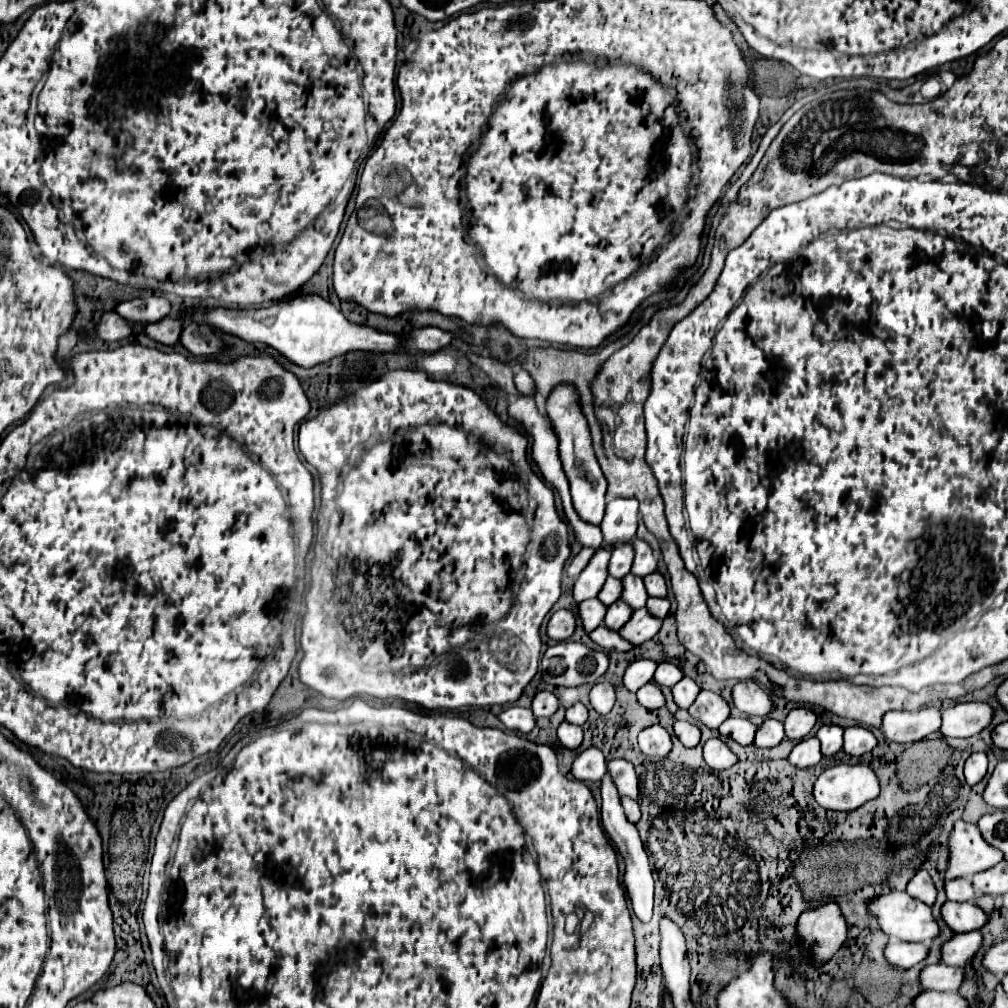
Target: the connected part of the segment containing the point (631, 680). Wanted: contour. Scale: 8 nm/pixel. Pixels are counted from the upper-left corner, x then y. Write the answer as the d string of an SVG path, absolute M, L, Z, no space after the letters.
M635 660L629 664L627 672L623 674L623 686L629 690L629 692L637 692L643 684L651 682L653 680L653 672L657 668L657 662L653 660Z

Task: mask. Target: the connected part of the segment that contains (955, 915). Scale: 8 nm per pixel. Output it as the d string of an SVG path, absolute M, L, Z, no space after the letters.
M945 902L941 906L941 920L953 932L971 932L987 922L987 914L973 902Z

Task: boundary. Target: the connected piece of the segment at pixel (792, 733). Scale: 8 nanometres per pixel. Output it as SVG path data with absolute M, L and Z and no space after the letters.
M799 706L799 708L791 710L783 722L785 724L785 736L791 740L801 740L811 732L815 722L817 722L817 714L807 706Z

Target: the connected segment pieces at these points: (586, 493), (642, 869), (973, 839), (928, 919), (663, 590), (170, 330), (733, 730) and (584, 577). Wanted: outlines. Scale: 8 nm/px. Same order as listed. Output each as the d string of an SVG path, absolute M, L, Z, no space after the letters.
M563 384L557 386L549 398L547 398L547 416L553 422L555 434L559 438L559 458L563 464L563 470L567 474L569 486L571 486L571 496L573 496L573 506L577 514L587 520L587 524L599 526L603 520L605 512L605 490L607 490L607 480L595 460L593 448L591 448L591 434L587 420L579 408L579 396L575 392L575 386Z
M605 776L601 780L601 796L603 796L603 806L601 806L601 820L603 820L603 828L607 832L607 836L613 840L613 844L617 846L619 854L623 856L625 860L625 876L623 876L623 882L625 882L625 888L629 892L629 898L631 898L631 904L633 904L633 912L637 914L637 918L641 922L649 922L651 916L653 916L653 870L649 866L649 856L645 852L645 846L641 842L641 836L635 828L635 824L631 824L619 804L619 794L617 794L617 788L615 784L611 782L609 776Z
M963 820L955 822L955 828L949 836L949 860L945 878L959 878L959 876L973 876L975 872L987 870L1003 860L1003 854L989 846L977 826L967 824Z
M907 892L873 896L867 900L867 912L891 940L925 942L939 934L931 908Z
M651 572L643 580L645 580L645 588L647 588L649 596L655 596L655 598L667 596L667 584L665 584L665 578L661 572Z
M165 316L159 322L145 324L143 330L151 340L155 340L159 344L165 344L165 346L171 346L171 344L175 344L179 340L179 334L183 330L183 320L173 318L173 316Z
M727 718L721 726L719 726L719 734L733 738L737 744L741 746L749 746L753 744L753 736L755 736L757 726L753 726L749 720L745 718Z
M597 548L595 556L589 560L587 568L577 576L573 586L573 598L575 602L583 602L589 598L595 598L599 594L599 588L603 586L607 578L607 562L611 552L607 548Z

